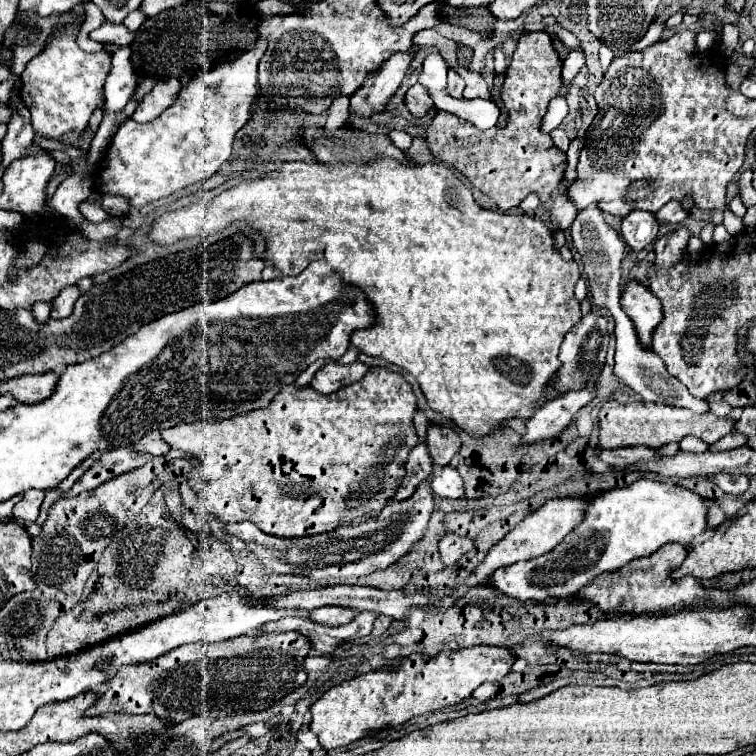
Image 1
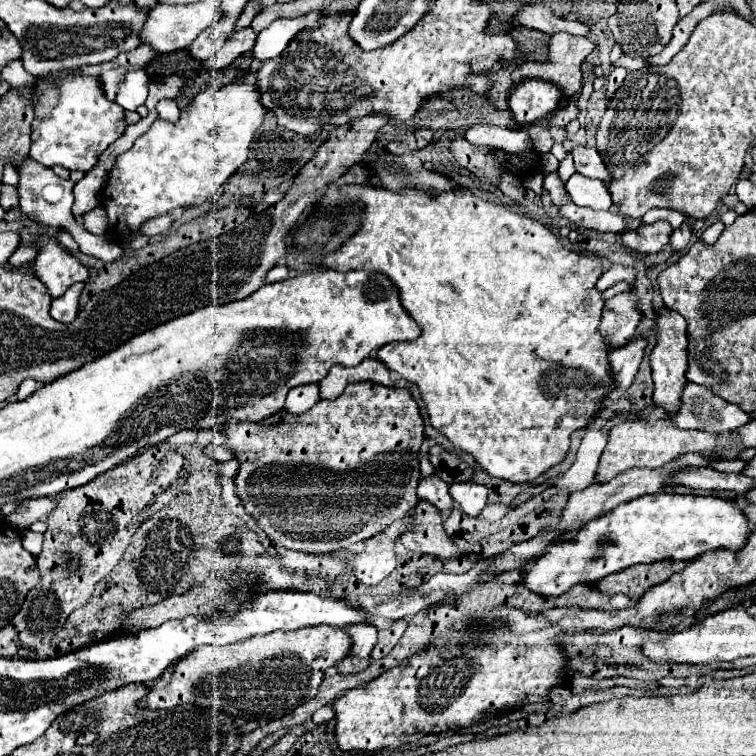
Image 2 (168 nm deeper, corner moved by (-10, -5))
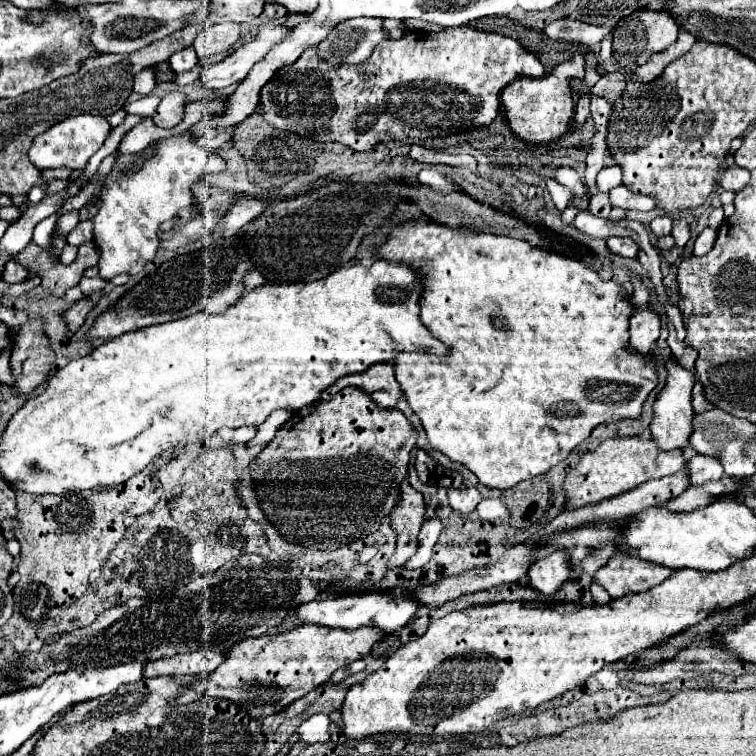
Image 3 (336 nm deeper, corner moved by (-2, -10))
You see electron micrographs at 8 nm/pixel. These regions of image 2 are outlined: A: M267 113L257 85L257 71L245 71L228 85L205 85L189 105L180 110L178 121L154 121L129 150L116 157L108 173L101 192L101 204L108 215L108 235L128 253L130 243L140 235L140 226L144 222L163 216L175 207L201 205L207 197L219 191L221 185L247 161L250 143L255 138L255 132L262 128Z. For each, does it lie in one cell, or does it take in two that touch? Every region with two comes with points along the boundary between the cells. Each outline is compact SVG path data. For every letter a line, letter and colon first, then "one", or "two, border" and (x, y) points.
A: one

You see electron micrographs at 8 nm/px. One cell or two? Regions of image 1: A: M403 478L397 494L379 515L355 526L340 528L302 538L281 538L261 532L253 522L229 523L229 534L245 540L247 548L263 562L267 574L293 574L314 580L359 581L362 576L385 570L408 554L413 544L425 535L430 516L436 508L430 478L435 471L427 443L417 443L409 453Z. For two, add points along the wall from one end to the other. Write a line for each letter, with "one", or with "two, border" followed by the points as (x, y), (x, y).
A: two, border (429, 479), (423, 480), (406, 499), (391, 499)

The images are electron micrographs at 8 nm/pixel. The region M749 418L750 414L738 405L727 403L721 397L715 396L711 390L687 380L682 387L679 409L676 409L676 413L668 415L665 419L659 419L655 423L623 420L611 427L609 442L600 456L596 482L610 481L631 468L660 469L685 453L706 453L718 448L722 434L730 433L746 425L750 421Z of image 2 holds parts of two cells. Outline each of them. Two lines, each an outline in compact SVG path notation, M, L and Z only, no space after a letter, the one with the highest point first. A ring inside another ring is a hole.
M689 380L679 398L679 409L666 417L679 429L700 429L708 433L724 434L746 425L750 414L738 405L727 403L711 390Z
M659 419L655 423L647 423L641 420L626 420L617 423L609 431L607 447L599 461L596 473L596 482L604 483L614 479L620 473L631 468L660 469L666 463L675 460L685 453L706 453L718 448L720 434L708 433L700 429L679 429L672 425L669 419Z

